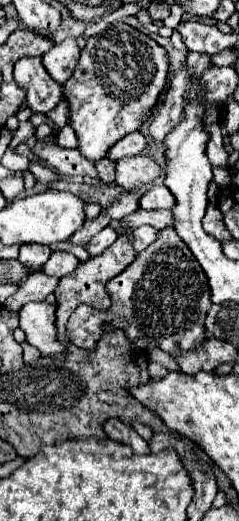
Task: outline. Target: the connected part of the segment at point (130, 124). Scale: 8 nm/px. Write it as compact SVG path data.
M111 24L99 36L91 36L81 50L73 76L63 86L71 110L69 124L79 138L79 152L97 164L107 158L113 144L139 130L165 90L167 74L167 50L129 24Z

